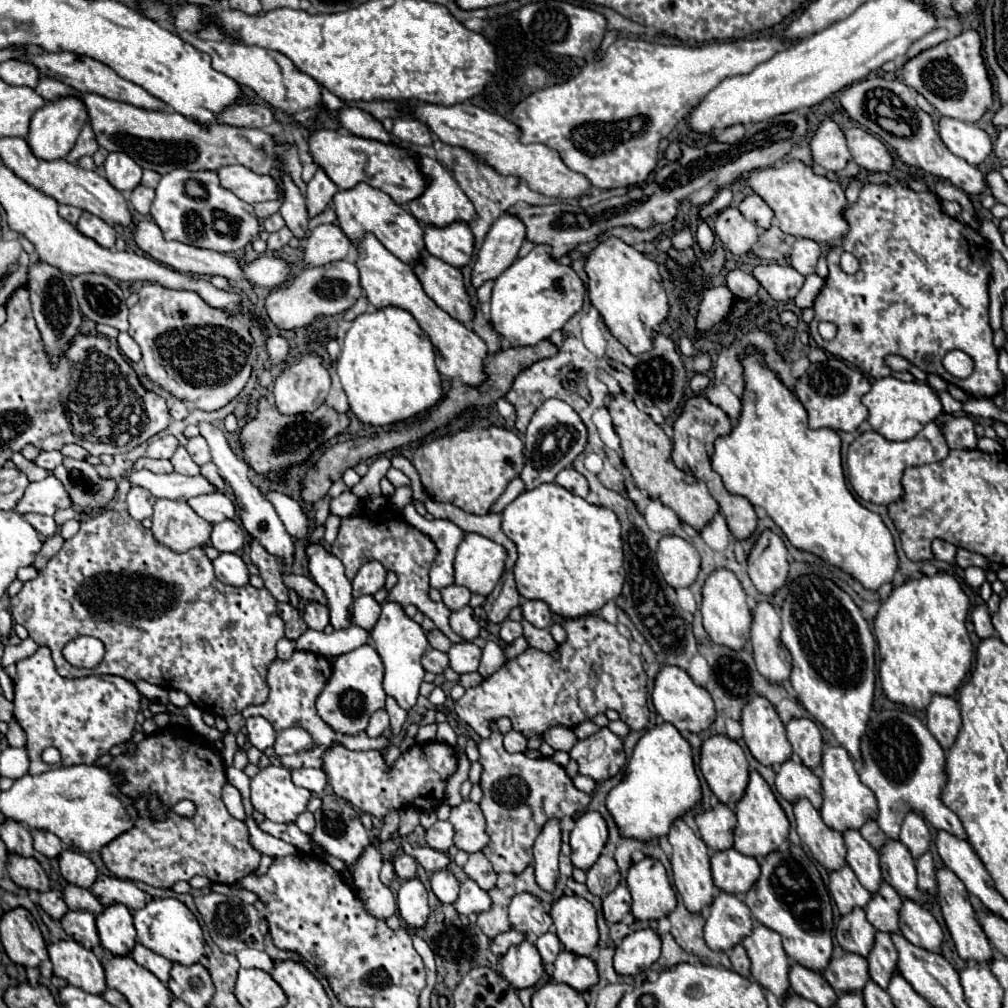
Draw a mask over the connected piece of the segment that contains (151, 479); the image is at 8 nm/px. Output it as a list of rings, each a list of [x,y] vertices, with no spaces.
[[[142,469],[142,471],[130,471],[126,475],[128,475],[128,479],[130,479],[132,485],[140,485],[140,487],[148,489],[158,499],[188,501],[190,497],[206,495],[206,493],[216,493],[218,491],[202,475],[196,475],[196,477],[186,477],[186,475],[180,475],[180,473],[158,475],[158,473],[150,473],[146,469]]]

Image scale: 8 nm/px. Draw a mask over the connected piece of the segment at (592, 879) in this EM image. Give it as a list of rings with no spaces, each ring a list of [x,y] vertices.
[[[600,855],[598,861],[586,871],[586,875],[588,875],[588,879],[586,879],[588,891],[602,899],[608,893],[612,893],[620,883],[620,873],[618,873],[616,861],[608,855]]]

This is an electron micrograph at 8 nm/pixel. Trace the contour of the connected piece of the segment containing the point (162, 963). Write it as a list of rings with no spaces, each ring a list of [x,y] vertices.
[[[140,943],[134,945],[134,949],[132,949],[130,955],[132,955],[132,959],[134,959],[138,965],[146,967],[148,971],[152,971],[160,981],[164,981],[164,983],[168,981],[168,973],[170,973],[170,967],[172,967],[172,963],[170,963],[168,959],[164,959],[162,955],[150,951],[148,947],[144,947],[144,945],[140,945]]]

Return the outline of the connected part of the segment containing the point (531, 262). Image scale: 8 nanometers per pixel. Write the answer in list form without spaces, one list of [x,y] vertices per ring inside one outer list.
[[[536,245],[524,259],[516,259],[496,281],[492,287],[492,313],[490,313],[490,323],[498,335],[502,335],[512,347],[532,347],[538,341],[548,339],[554,331],[560,331],[566,321],[582,309],[584,303],[584,285],[578,279],[578,275],[566,267],[556,263],[550,257],[550,247],[546,245]]]

